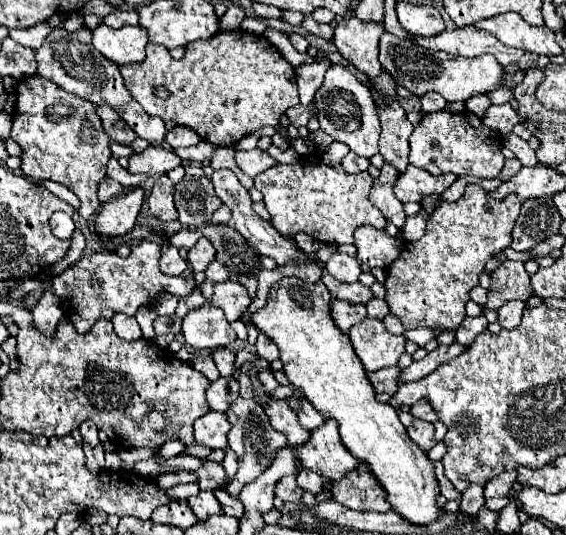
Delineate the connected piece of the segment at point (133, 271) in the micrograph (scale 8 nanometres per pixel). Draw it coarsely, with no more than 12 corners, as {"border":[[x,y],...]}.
{"border":[[159,244],[83,256],[53,292],[79,334],[197,288],[159,270]]}

